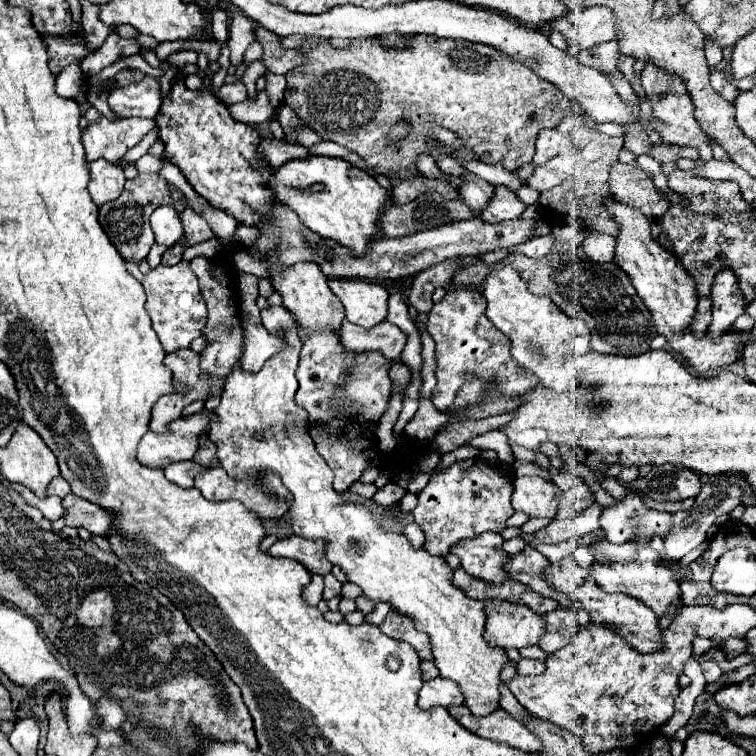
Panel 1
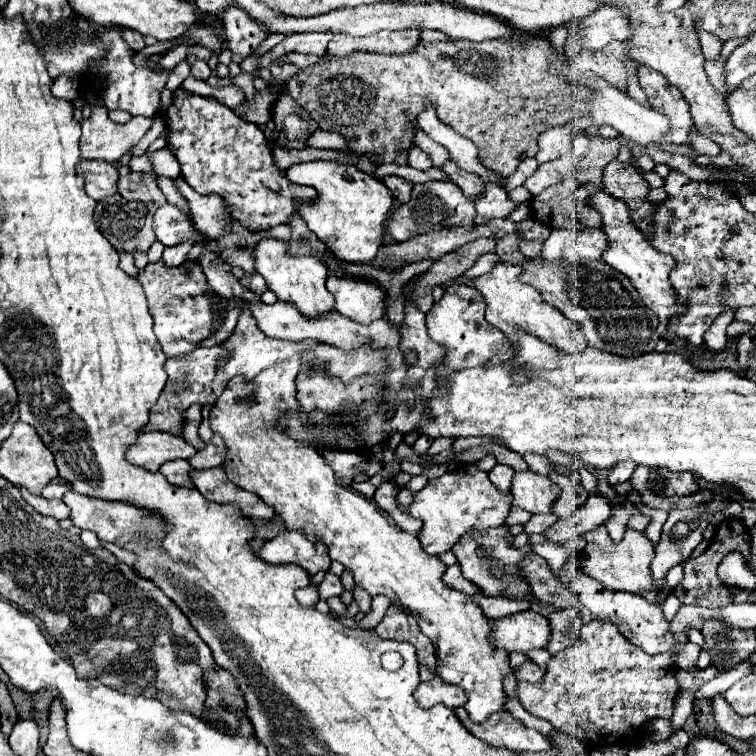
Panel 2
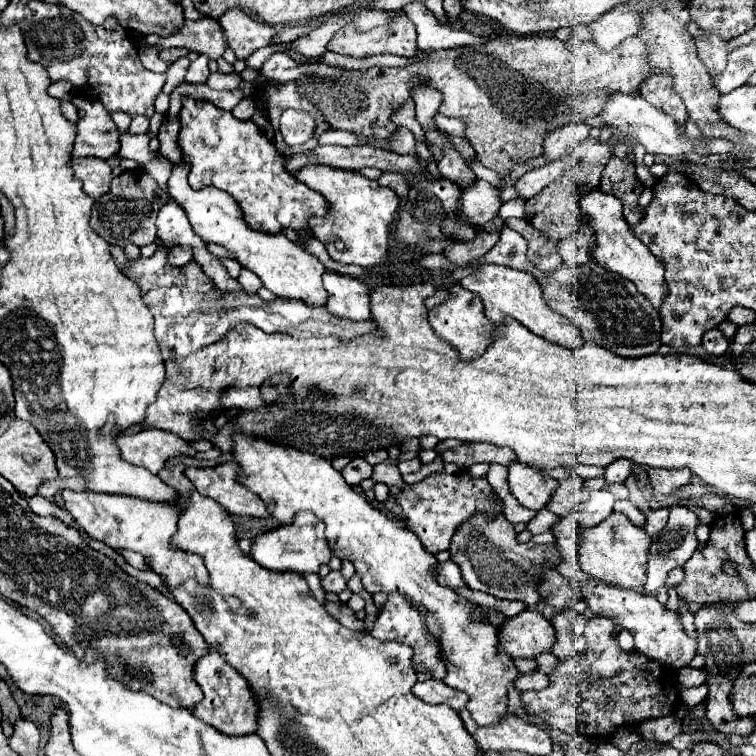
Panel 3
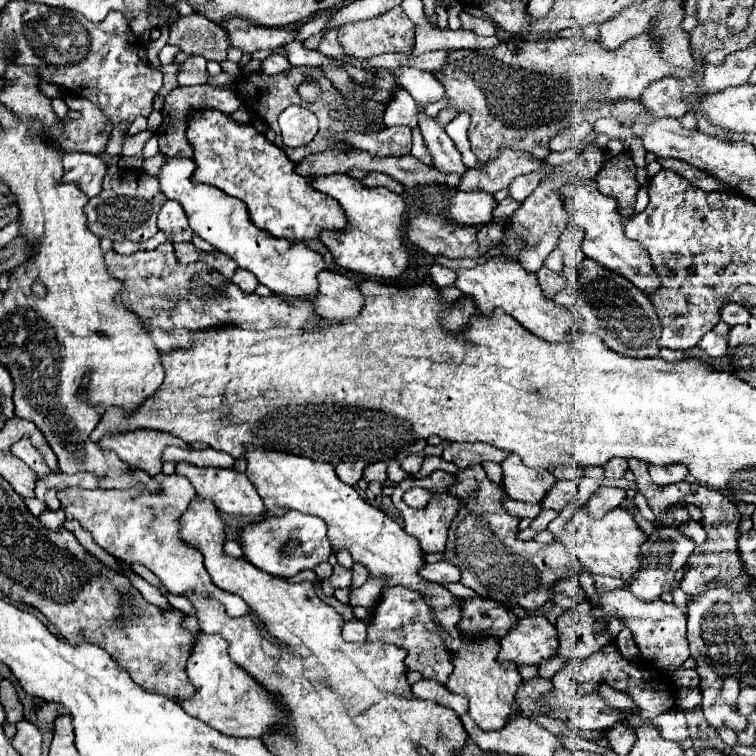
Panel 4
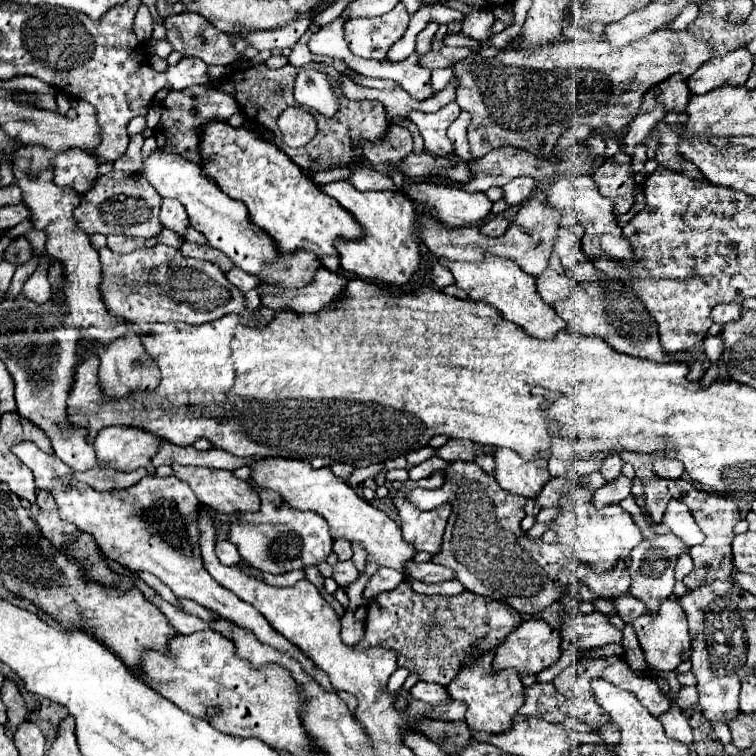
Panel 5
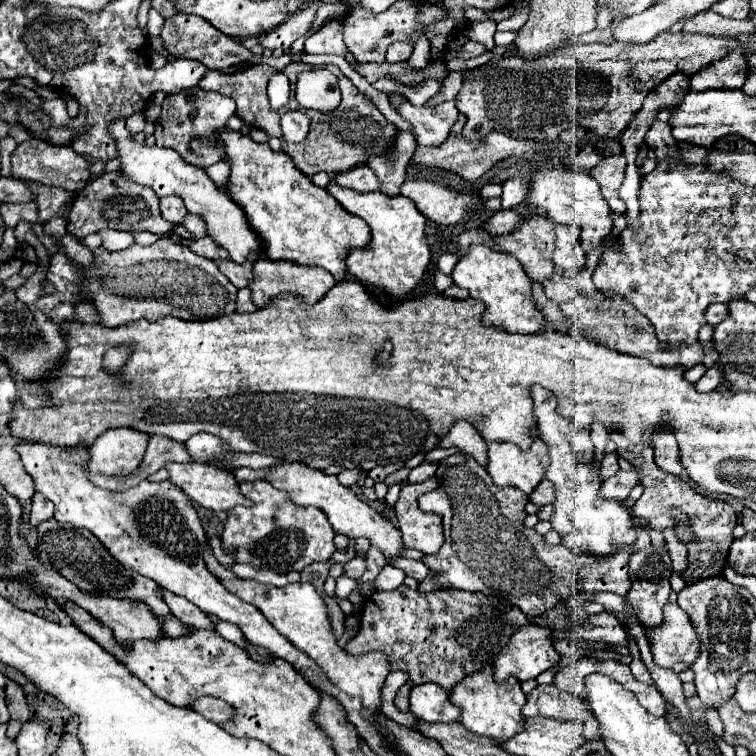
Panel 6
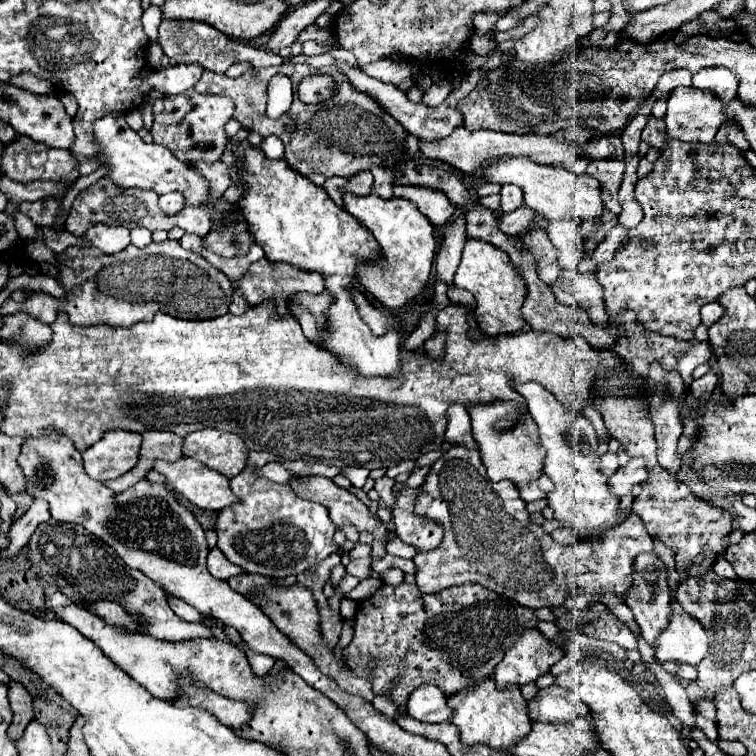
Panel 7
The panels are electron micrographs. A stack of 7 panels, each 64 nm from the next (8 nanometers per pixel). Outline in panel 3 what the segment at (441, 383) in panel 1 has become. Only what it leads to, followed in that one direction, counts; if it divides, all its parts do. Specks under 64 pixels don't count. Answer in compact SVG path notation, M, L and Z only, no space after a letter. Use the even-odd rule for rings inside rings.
M458 284L452 286L450 300L442 302L440 306L436 306L429 311L428 320L434 332L442 340L448 340L454 348L460 348L464 358L480 356L480 352L484 352L484 348L488 344L488 328L492 328L492 324L484 316L484 308L480 304L480 298L474 292L468 292L468 290L460 288Z

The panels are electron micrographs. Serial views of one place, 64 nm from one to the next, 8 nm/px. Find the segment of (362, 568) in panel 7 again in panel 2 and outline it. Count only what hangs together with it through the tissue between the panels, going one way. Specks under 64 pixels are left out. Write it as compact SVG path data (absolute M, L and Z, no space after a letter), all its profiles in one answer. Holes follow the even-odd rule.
M326 572L322 584L318 586L318 594L322 600L328 600L330 596L340 596L344 592L344 584L340 580L340 576L336 576L334 572Z

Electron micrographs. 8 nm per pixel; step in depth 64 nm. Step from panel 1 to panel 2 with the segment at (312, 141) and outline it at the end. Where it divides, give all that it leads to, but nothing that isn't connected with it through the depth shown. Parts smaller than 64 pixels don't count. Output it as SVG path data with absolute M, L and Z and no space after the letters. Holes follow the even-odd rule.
M316 130L314 134L310 134L306 144L308 146L318 146L318 148L348 148L348 142L342 134L322 132L322 130Z

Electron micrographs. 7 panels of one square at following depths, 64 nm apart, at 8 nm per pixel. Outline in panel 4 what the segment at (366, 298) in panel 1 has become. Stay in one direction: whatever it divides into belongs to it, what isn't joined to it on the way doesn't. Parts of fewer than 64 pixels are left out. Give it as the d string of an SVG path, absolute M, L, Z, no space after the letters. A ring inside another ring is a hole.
M322 270L318 274L318 284L320 288L316 296L300 298L314 306L316 316L342 320L342 316L356 316L356 312L360 312L362 300L360 300L360 292L356 292L354 280L334 270Z

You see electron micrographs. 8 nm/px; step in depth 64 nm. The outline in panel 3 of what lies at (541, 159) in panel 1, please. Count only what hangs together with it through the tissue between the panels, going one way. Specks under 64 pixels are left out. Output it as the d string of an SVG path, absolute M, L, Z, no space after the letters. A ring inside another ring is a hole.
M566 124L564 128L552 132L544 140L544 156L548 156L548 158L564 156L574 146L578 146L582 140L586 140L588 132L590 132L588 124Z

